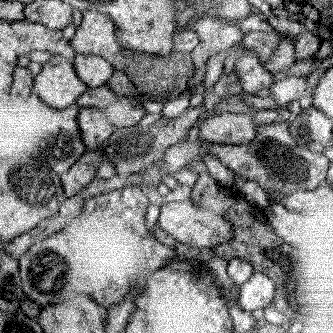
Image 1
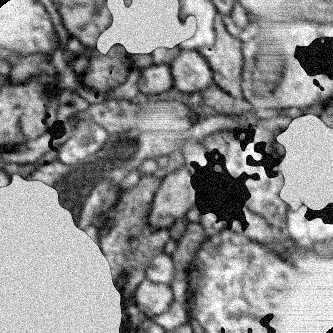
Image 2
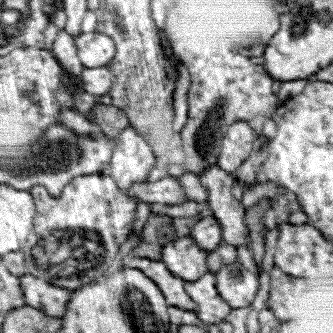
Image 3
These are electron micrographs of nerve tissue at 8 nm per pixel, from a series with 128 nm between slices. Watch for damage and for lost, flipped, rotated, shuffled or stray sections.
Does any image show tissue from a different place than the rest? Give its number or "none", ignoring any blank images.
none

